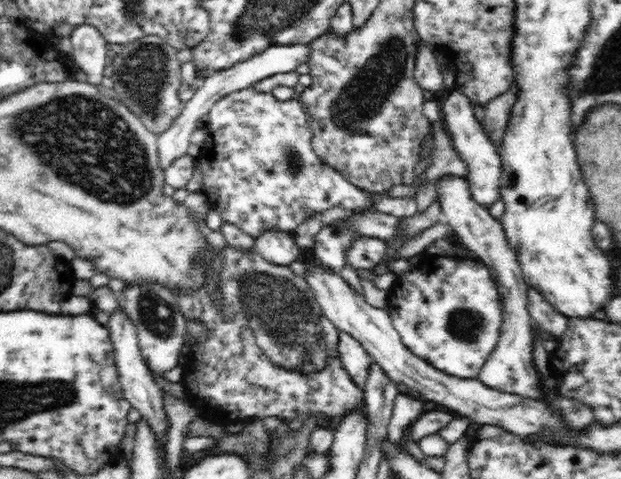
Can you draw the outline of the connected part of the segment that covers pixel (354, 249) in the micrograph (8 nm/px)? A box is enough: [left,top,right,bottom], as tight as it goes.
[347,236,388,271]

